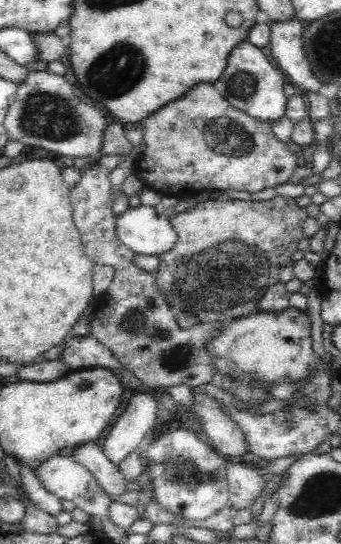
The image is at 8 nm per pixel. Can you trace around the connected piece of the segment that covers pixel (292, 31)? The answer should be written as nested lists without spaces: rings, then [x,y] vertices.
[[[292,17],[290,21],[269,21],[270,49],[278,67],[288,82],[306,89],[307,93],[318,93],[324,84],[314,76],[307,54],[304,50],[300,20]]]

